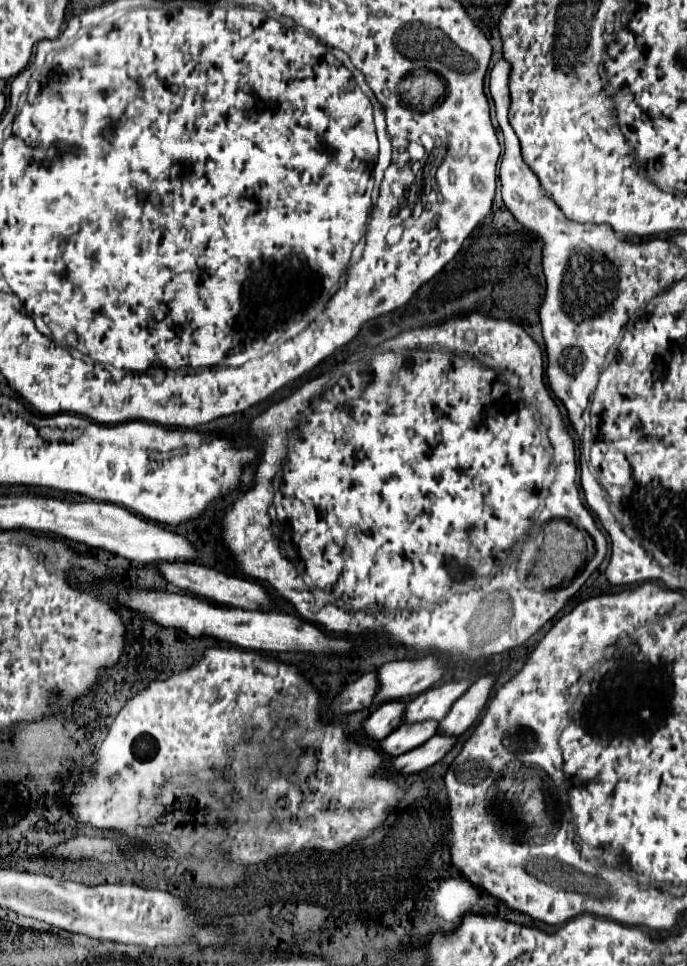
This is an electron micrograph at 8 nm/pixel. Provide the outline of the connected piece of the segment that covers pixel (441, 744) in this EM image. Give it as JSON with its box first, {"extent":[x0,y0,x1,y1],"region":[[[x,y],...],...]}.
{"extent":[393,733,457,773],"region":[[[435,733],[435,737],[431,737],[423,745],[395,757],[393,759],[393,769],[401,771],[401,773],[423,771],[423,769],[435,765],[437,761],[441,761],[445,757],[445,753],[449,753],[455,743],[457,743],[457,737]]]}

